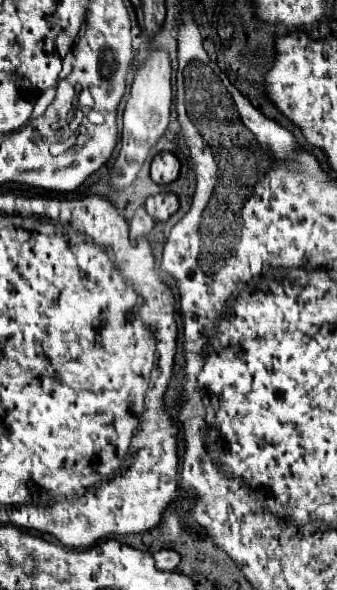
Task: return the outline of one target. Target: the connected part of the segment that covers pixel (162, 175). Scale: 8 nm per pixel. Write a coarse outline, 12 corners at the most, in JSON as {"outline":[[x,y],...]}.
{"outline":[[169,151],[155,155],[151,179],[167,185],[177,179],[179,159]]}

